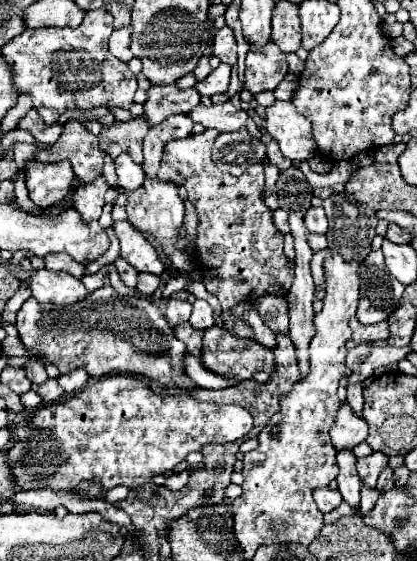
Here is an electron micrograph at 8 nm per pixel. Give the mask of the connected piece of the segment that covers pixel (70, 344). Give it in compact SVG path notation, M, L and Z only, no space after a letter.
M108 285L90 293L84 303L68 307L42 305L30 297L18 311L16 327L28 353L42 355L48 363L58 365L62 375L82 367L90 377L124 373L142 375L158 383L174 381L180 387L194 387L182 367L184 343L174 337L172 327L150 299L120 295Z

